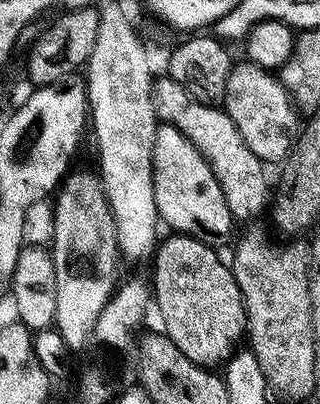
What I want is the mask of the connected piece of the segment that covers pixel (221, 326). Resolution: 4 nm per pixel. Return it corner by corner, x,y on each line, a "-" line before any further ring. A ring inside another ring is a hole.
175,233
159,245
153,259
154,282
152,298
158,304
158,314
162,317
165,337
172,340
185,358
202,369
214,370
225,365
237,349
236,342
247,333
246,302
240,292
233,269
222,263
222,258
210,244
191,238
188,234

